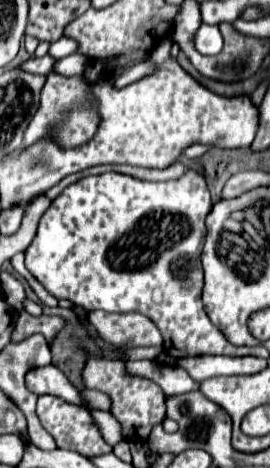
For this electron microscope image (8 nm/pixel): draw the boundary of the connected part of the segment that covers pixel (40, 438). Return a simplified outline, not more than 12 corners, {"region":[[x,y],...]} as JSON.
{"region":[[22,409],[28,439],[42,449],[54,449],[54,437],[42,427],[36,409]]}

